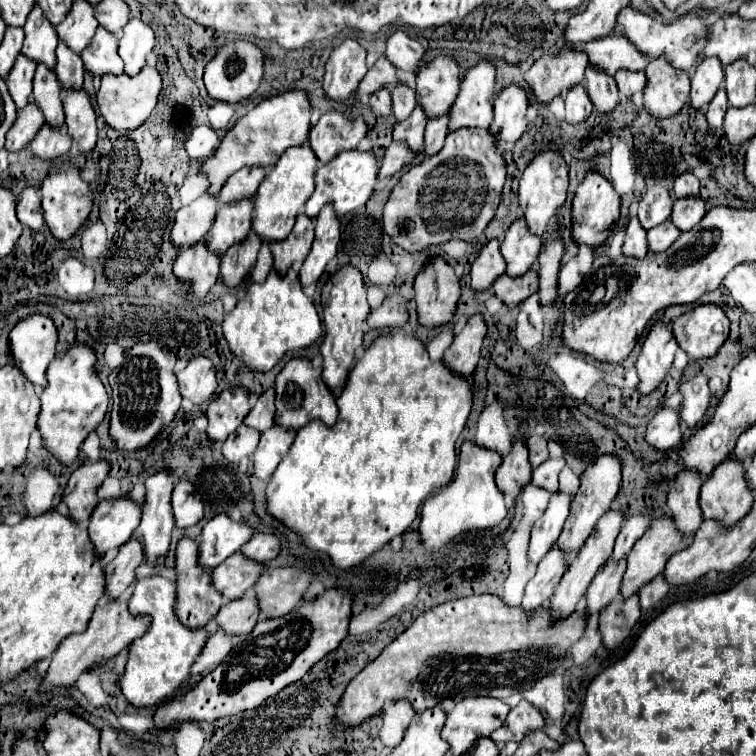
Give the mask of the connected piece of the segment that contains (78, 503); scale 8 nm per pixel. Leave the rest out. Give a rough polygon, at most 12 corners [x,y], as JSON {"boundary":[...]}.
{"boundary":[[106,461],[84,463],[70,475],[62,501],[76,523],[90,519]]}

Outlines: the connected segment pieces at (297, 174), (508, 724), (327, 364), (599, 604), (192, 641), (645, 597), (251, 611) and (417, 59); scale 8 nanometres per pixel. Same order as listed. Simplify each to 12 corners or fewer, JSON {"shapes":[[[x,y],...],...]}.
{"shapes":[[[308,145],[280,155],[254,199],[262,243],[290,235],[314,191]],[[520,701],[490,737],[502,745],[520,743],[528,731],[544,727],[544,717]],[[344,265],[322,289],[322,379],[346,385],[368,317],[366,287]],[[624,559],[608,563],[586,593],[588,617],[620,593]],[[136,581],[132,615],[150,629],[128,647],[124,697],[152,707],[176,695],[206,641],[174,615],[176,585]],[[662,575],[638,593],[640,609],[652,609],[668,593]],[[256,597],[224,603],[216,623],[226,635],[248,635],[258,615]],[[396,31],[386,57],[404,71],[418,73],[426,49]]]}

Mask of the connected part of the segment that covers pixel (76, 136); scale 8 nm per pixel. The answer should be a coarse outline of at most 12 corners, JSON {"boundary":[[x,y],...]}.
{"boundary":[[68,91],[64,113],[68,135],[82,153],[98,139],[92,99]]}

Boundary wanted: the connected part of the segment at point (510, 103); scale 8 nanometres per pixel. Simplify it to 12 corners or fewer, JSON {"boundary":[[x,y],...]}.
{"boundary":[[518,85],[500,91],[488,127],[514,143],[526,131],[528,95]]}

